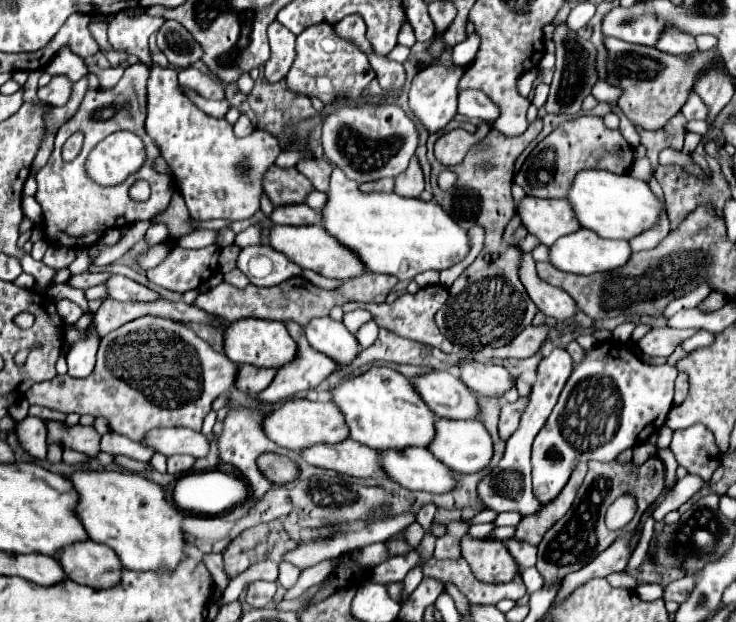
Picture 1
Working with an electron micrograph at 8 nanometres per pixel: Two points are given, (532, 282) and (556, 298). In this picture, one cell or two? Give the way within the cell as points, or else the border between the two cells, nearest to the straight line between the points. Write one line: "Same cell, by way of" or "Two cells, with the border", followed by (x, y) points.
Same cell, by way of (544, 288)

